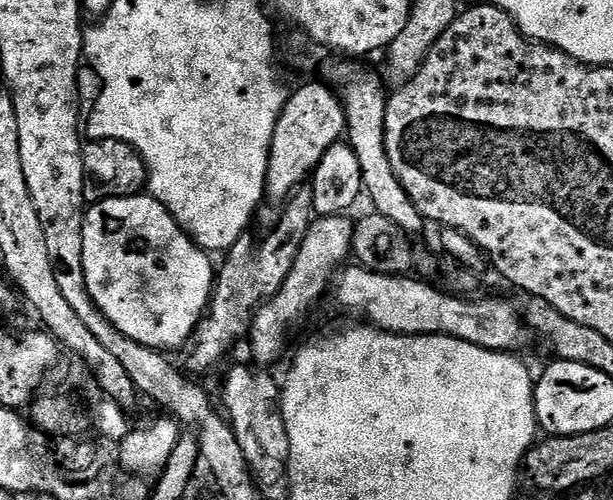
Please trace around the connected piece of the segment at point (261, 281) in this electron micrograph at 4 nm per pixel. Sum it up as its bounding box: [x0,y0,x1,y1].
[186,189,315,370]

